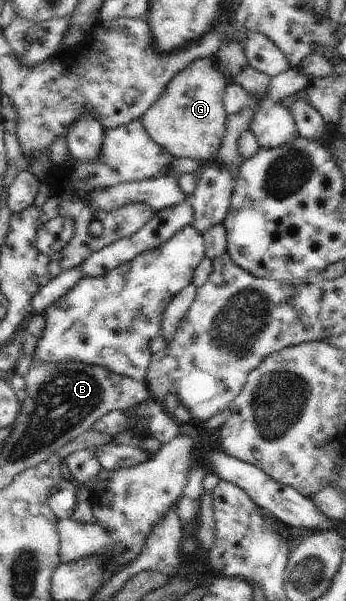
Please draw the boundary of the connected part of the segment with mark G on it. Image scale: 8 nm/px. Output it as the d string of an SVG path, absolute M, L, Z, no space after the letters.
M214 58L193 61L165 87L161 97L149 107L140 120L154 143L175 158L191 158L210 162L221 148L227 115L223 106L225 89L230 79Z

